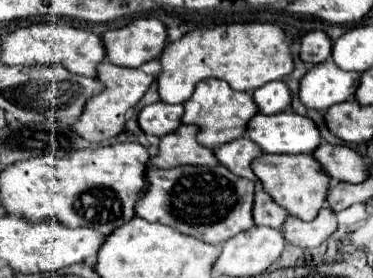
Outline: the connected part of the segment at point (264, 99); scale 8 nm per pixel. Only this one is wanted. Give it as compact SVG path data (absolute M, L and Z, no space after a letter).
M272 81L254 91L254 101L264 115L272 115L286 111L292 103L292 95L284 81Z

